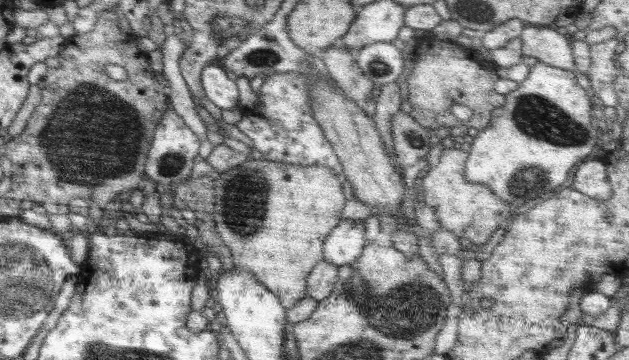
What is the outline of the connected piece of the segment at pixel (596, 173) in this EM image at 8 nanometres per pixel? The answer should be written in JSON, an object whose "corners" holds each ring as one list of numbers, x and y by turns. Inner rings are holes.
{"corners":[[601,156,579,165,569,187,577,194,604,202,613,195,613,186,610,184,606,164]]}

